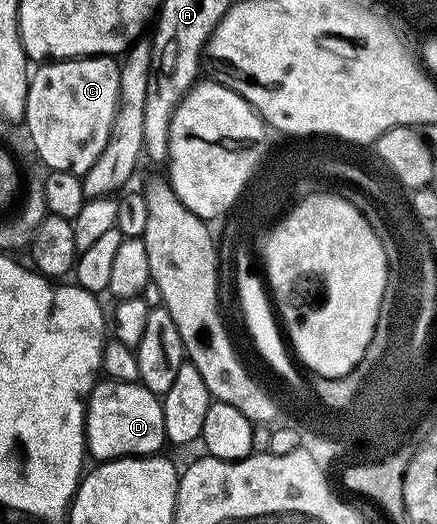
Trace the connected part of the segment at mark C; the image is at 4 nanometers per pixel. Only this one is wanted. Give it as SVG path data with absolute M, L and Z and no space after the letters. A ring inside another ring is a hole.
M82 56L49 60L38 66L29 75L24 129L29 129L33 150L45 168L84 175L86 163L77 162L77 157L96 136L97 129L113 120L119 100L120 65L109 56Z

